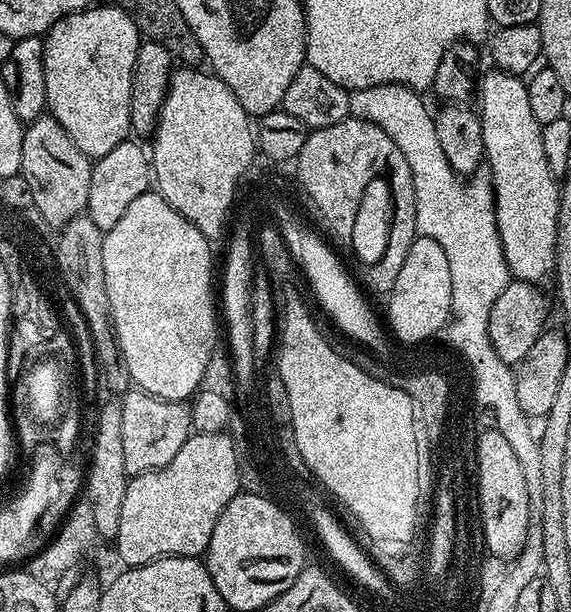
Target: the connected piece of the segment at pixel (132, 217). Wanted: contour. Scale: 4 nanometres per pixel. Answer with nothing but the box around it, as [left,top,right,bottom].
[102,190,218,403]

